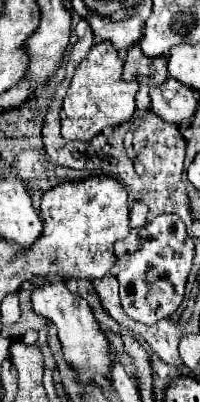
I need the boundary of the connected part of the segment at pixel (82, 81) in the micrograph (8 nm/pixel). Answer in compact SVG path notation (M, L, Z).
M104 41L90 49L90 53L80 61L80 65L74 71L74 77L70 81L70 87L66 91L60 119L62 119L62 135L68 141L80 139L90 141L96 137L104 127L108 125L122 125L132 119L134 115L134 97L138 93L136 81L124 81L122 79L122 67L124 61L118 55L118 51L112 47L112 43Z

